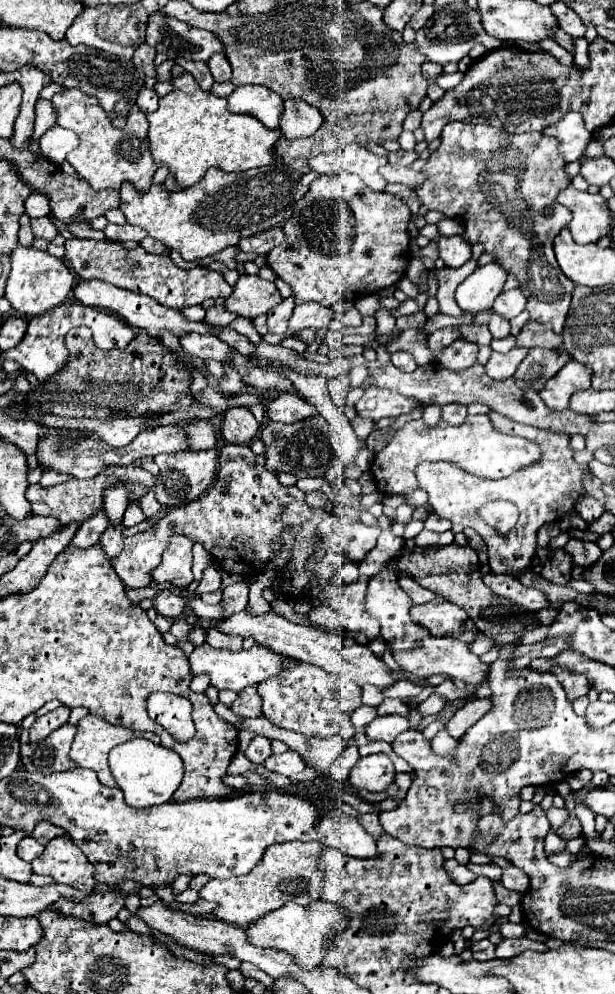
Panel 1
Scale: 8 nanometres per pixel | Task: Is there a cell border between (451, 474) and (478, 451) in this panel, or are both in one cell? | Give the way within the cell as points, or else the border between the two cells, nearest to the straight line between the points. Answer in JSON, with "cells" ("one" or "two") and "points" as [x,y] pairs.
{"cells":"two","points":[[427,462],[440,460],[447,460],[451,463],[455,462],[467,473],[489,479]]}

